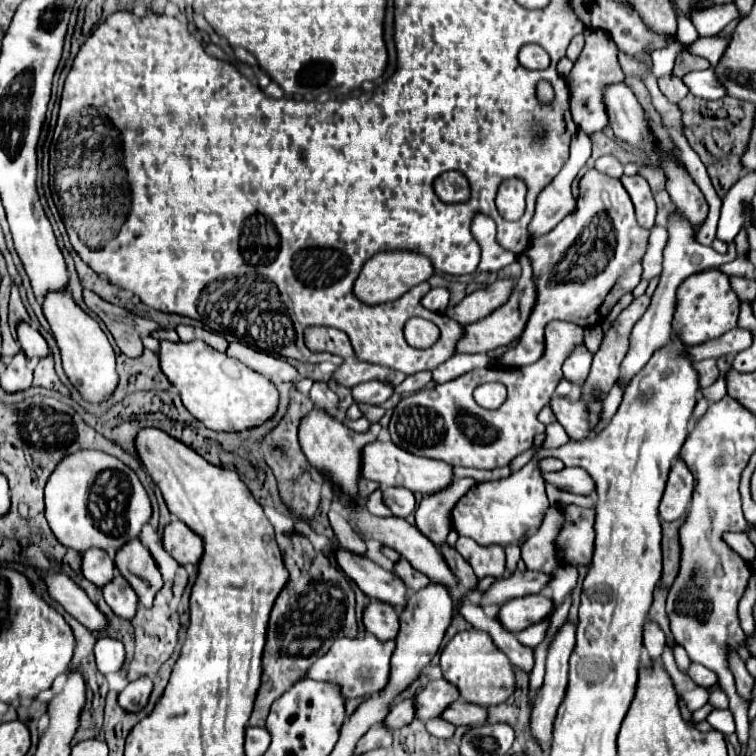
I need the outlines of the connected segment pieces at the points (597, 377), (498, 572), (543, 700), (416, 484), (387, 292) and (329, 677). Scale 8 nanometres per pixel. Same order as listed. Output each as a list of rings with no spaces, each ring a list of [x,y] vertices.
[[[643,294],[639,297],[636,297],[632,303],[616,317],[616,321],[612,323],[612,327],[604,333],[604,339],[602,339],[602,345],[600,345],[600,351],[596,351],[598,353],[598,357],[600,359],[596,359],[596,353],[594,353],[594,359],[592,359],[592,367],[590,367],[590,375],[588,375],[588,383],[584,385],[584,391],[582,391],[582,399],[590,399],[590,391],[594,389],[594,387],[598,387],[600,391],[602,391],[602,395],[606,395],[608,391],[610,391],[610,387],[614,385],[614,381],[620,377],[620,363],[622,363],[622,359],[624,359],[624,355],[628,353],[628,339],[630,339],[630,331],[632,331],[632,327],[634,327],[634,323],[642,317],[642,313],[645,313],[651,301],[651,297]]]
[[[460,537],[456,541],[456,551],[472,565],[478,579],[484,579],[484,577],[500,579],[500,577],[504,577],[506,557],[504,557],[502,547],[496,547],[496,545],[484,547],[484,545],[478,545],[476,541],[472,541],[468,537]]]
[[[566,619],[566,623],[556,631],[552,643],[548,645],[548,657],[546,657],[546,677],[544,685],[540,687],[536,699],[534,699],[534,709],[532,709],[532,719],[530,719],[530,735],[540,743],[540,749],[544,755],[548,755],[548,743],[552,741],[552,719],[556,719],[556,711],[560,703],[564,701],[564,691],[568,687],[568,659],[574,649],[574,635],[576,635],[576,623]]]
[[[372,441],[362,451],[362,477],[368,481],[376,481],[382,487],[406,487],[414,493],[432,495],[432,491],[444,491],[444,487],[448,487],[448,483],[452,483],[454,473],[452,473],[452,465],[448,465],[444,461],[416,457],[416,455],[400,449],[392,441],[386,441],[386,443]]]
[[[408,251],[380,253],[380,255],[374,255],[362,267],[362,271],[354,283],[354,295],[366,305],[380,305],[380,303],[402,297],[406,291],[410,291],[418,283],[426,281],[432,273],[434,273],[434,267],[424,255],[416,255],[416,253],[408,253]]]
[[[364,635],[356,639],[346,639],[346,637],[336,639],[330,651],[308,669],[306,677],[340,683],[344,697],[366,697],[376,691],[382,691],[384,683],[388,683],[392,653],[394,653],[394,641],[382,643],[374,635]]]

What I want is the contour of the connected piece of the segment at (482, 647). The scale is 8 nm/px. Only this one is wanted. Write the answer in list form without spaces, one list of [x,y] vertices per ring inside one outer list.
[[[468,629],[454,635],[454,639],[444,647],[440,655],[440,667],[446,681],[454,683],[460,691],[460,697],[468,703],[480,707],[490,707],[506,701],[514,693],[514,671],[508,657],[492,643],[490,635],[484,631]]]

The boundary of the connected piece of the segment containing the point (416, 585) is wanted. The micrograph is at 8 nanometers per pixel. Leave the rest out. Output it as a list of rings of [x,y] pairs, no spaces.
[[[404,557],[396,563],[394,571],[396,571],[396,575],[400,575],[400,579],[404,581],[404,585],[406,585],[408,589],[412,589],[412,591],[418,591],[418,589],[426,587],[428,581],[430,581],[428,577],[420,575],[420,571],[416,571]]]

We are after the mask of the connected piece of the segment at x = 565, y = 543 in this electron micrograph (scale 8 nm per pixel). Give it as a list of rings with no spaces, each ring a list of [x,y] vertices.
[[[566,507],[566,525],[558,535],[558,545],[562,549],[562,561],[568,565],[588,565],[590,553],[594,551],[594,509]]]

